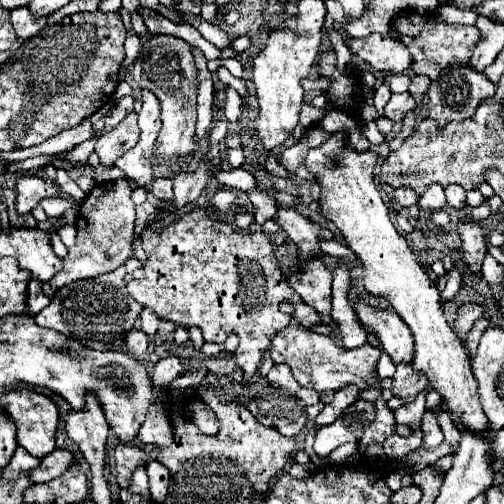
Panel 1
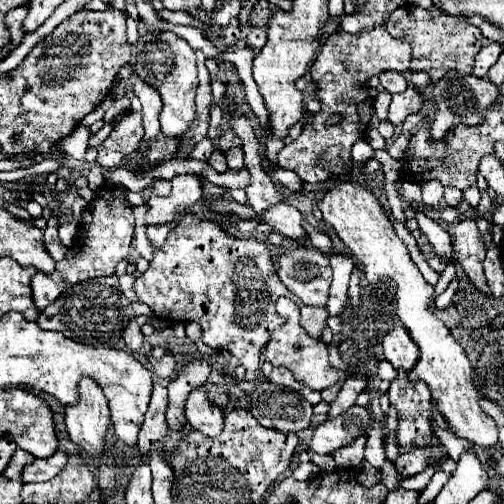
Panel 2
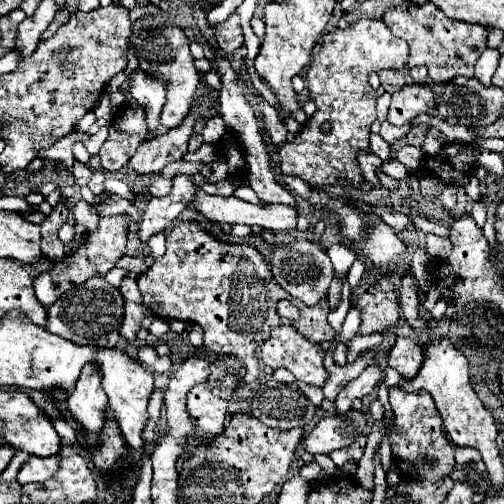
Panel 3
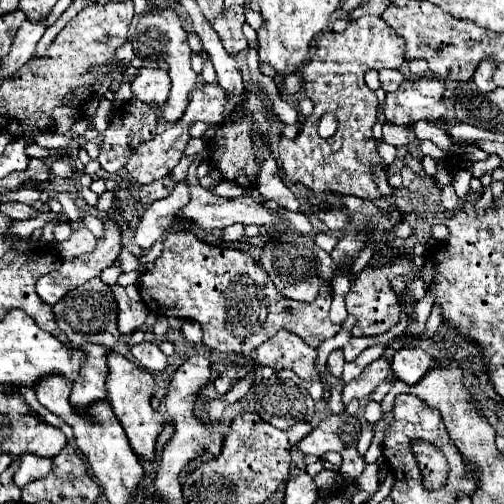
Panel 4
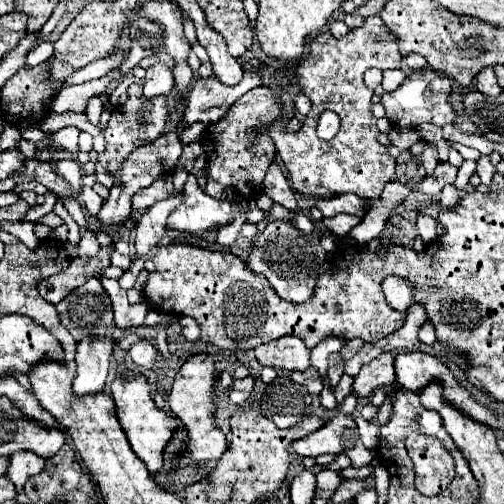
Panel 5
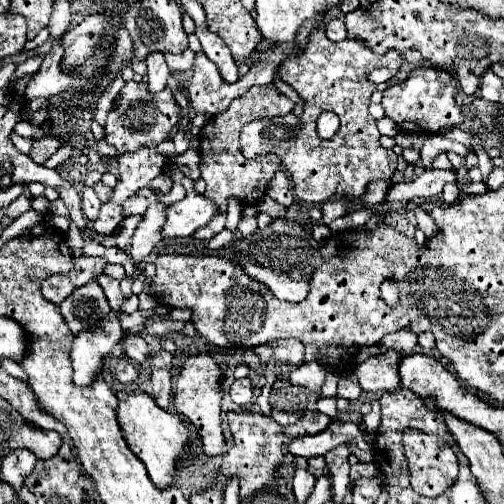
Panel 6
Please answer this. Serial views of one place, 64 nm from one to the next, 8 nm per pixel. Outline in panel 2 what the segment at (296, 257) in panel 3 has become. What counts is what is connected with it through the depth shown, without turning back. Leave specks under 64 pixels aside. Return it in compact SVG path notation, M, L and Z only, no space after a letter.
M308 246L284 250L276 262L280 282L308 306L324 306L332 282L330 260L324 252Z

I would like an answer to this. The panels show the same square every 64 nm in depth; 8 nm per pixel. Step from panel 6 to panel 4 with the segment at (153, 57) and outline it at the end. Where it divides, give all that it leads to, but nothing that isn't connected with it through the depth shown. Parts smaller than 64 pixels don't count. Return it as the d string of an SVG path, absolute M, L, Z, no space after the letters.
M140 68L140 74L132 82L132 94L156 108L162 108L168 100L170 76L162 68Z

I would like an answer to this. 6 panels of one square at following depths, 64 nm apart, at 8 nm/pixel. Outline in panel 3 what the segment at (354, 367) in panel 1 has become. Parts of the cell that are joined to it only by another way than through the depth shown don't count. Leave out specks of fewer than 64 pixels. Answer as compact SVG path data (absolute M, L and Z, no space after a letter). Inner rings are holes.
M283 299L277 304L277 310L281 317L288 317L291 320L295 320L299 317L298 308L293 305L289 300ZM280 326L260 346L260 358L270 368L286 368L296 380L312 386L324 386L328 374L324 370L324 352L318 344L304 340L294 328Z

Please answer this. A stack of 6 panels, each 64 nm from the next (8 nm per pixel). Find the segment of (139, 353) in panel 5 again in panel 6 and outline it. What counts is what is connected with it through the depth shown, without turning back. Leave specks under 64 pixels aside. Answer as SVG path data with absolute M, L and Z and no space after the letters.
M134 334L124 338L124 354L136 364L144 364L148 360L148 356L150 356L146 340L140 338L140 336L134 336Z

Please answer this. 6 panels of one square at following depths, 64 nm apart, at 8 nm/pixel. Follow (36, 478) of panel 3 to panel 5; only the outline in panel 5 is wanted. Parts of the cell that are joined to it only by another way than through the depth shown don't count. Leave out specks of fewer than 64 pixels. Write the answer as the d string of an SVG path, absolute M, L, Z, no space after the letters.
M14 452L10 456L6 476L10 478L10 482L14 482L16 490L22 492L28 476L34 476L36 472L40 472L40 468L44 468L44 458L32 454L32 452Z

